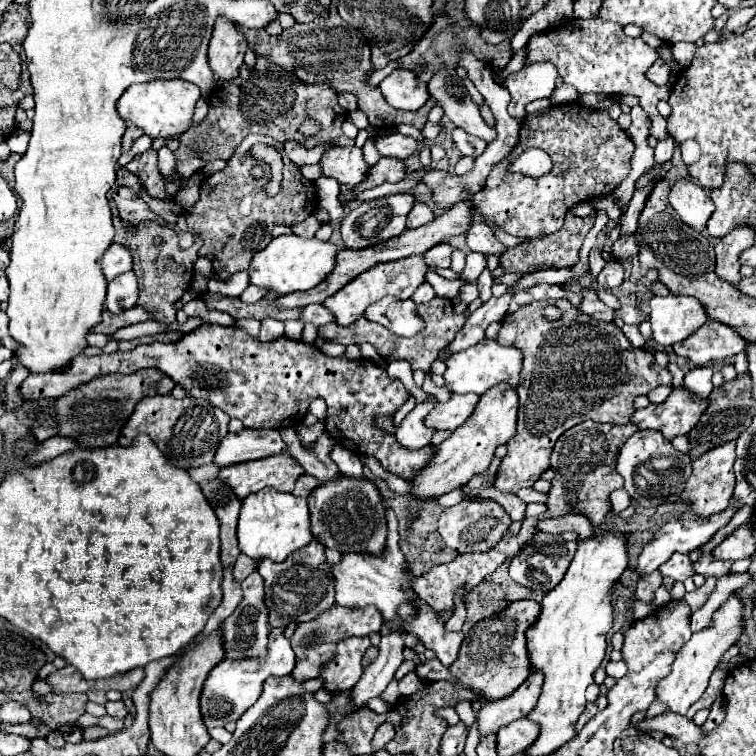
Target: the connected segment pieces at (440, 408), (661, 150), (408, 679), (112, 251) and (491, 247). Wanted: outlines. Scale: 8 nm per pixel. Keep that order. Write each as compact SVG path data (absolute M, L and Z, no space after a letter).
M451 395L451 399L447 403L437 403L431 413L425 417L425 425L429 429L457 429L459 425L463 425L467 421L467 417L473 413L475 403L479 401L477 395Z
M667 135L665 141L659 141L657 147L655 147L655 163L653 163L653 167L669 161L669 159L673 157L675 145L677 145L677 141L675 141L675 137L671 137L671 135Z
M411 671L411 673L407 673L407 675L399 681L399 691L401 691L401 695L403 695L403 697L409 697L409 695L417 693L419 683L421 683L421 679L419 679L413 671Z
M111 245L103 257L101 257L101 267L103 267L103 273L107 277L107 281L115 279L117 275L129 271L133 267L133 259L131 259L131 253L123 247L123 245Z
M475 219L471 229L467 231L467 247L471 251L477 251L477 253L483 253L485 257L489 255L495 255L495 257L501 257L507 247L503 243L499 243L493 235L493 231L483 223L483 219Z

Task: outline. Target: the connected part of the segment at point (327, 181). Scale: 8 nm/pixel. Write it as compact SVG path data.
M321 175L317 181L315 181L315 187L317 187L317 197L319 197L319 207L325 207L331 215L331 221L339 221L345 211L343 211L343 205L339 201L339 193L341 193L341 185L331 179L331 177L325 177Z

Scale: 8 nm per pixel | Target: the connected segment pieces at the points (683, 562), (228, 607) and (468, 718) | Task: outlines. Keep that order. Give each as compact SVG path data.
M683 553L671 555L671 559L667 563L663 563L659 567L659 571L663 573L663 577L671 577L675 581L685 581L687 577L693 577L695 575L695 569L691 565L689 555L683 555Z
M225 567L225 569L223 569L223 577L225 577L225 579L223 579L223 601L221 601L221 605L211 613L205 629L197 635L197 639L213 633L215 627L219 627L219 625L225 621L225 617L231 615L231 613L235 611L235 607L241 603L243 593L241 593L241 585L233 579L233 567Z
M463 700L455 706L455 710L460 720L470 729L475 721L475 714L471 706L471 702Z

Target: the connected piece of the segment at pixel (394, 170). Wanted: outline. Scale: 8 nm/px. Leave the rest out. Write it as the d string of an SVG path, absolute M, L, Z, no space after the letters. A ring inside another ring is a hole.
M381 157L377 165L373 165L369 169L369 175L363 183L359 183L353 191L355 193L361 193L361 191L367 191L377 187L377 185L383 185L385 181L389 183L397 183L401 181L403 177L407 175L407 167L401 159L391 159L391 157Z

